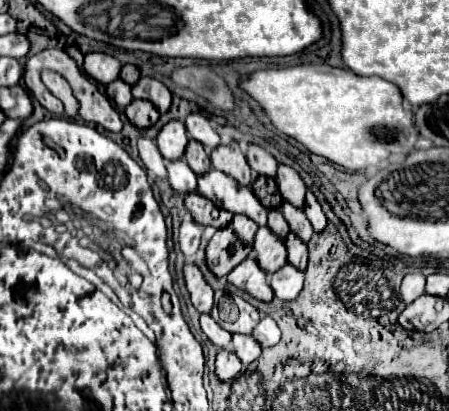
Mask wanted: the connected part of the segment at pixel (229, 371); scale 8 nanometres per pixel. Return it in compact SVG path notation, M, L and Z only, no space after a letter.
M221 348L217 352L217 376L221 380L233 380L241 374L243 364L237 360L237 354L231 348Z

